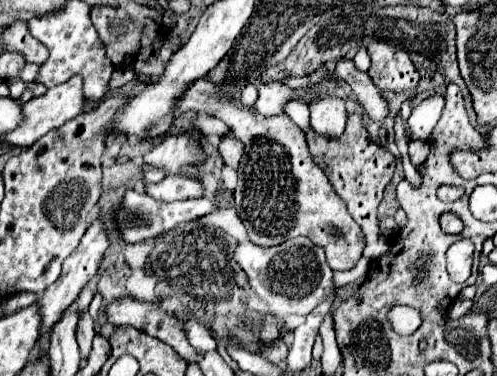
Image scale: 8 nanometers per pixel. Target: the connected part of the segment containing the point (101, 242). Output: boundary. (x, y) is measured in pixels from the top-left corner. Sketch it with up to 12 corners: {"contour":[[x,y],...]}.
{"contour":[[96,220],[36,302],[40,338],[96,276],[108,238]]}

